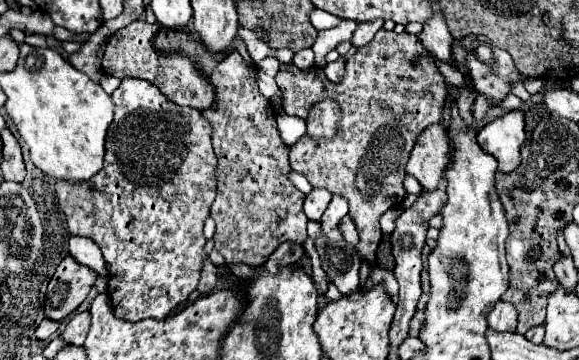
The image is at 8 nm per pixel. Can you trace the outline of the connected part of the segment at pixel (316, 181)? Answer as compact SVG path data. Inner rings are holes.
M380 30L372 42L362 46L354 56L346 60L346 74L342 76L342 82L330 82L324 76L324 70L318 66L312 66L308 70L296 70L292 64L282 64L276 84L282 90L282 110L288 116L298 116L304 120L304 114L310 112L312 104L322 102L322 98L332 98L340 104L342 116L340 116L340 128L338 134L332 140L320 140L320 138L300 138L292 148L290 148L290 166L292 170L300 172L306 176L306 180L314 188L326 188L332 194L338 194L348 200L350 206L350 218L354 220L358 232L360 232L360 242L356 246L358 254L370 264L376 266L376 248L382 238L380 230L380 216L398 204L402 204L406 190L402 186L402 180L406 176L406 162L410 158L410 152L414 148L414 142L418 134L442 120L442 108L448 98L448 88L438 72L436 64L430 62L430 58L420 58L418 64L414 62L418 54L422 54L422 44L414 34L402 32L386 32Z

